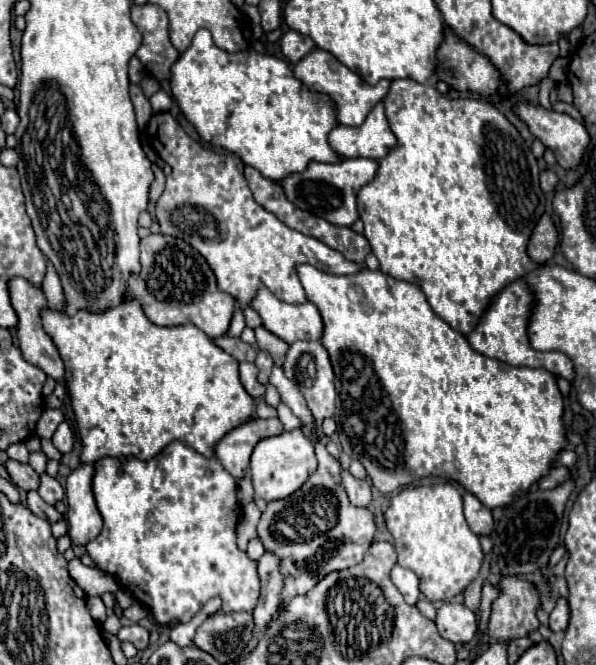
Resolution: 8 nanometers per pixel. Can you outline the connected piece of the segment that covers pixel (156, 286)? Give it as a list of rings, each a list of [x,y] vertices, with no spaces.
[[[150,234],[142,238],[140,252],[142,270],[128,278],[128,288],[150,322],[156,326],[180,326],[192,322],[210,338],[226,334],[234,312],[234,298],[218,290],[214,272],[200,252],[190,248],[184,240],[164,234]]]

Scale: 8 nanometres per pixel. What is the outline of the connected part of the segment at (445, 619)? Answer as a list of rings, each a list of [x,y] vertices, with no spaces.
[[[444,602],[434,620],[438,634],[454,644],[466,644],[476,634],[476,616],[470,608],[456,602]]]

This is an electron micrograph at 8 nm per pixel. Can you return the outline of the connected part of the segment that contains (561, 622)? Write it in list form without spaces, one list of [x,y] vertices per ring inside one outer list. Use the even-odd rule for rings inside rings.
[[[558,600],[556,608],[550,614],[550,630],[558,632],[558,630],[566,630],[568,628],[568,620],[570,620],[570,608],[566,600]]]

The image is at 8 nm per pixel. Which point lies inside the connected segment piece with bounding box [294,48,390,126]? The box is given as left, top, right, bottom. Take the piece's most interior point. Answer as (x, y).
(321, 72)

